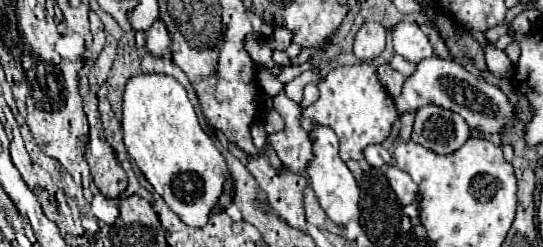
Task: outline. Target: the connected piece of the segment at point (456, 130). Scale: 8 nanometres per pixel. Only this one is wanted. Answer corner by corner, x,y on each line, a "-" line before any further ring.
427,105
417,111
411,141
437,153
449,155
463,147
469,139
469,127
461,115
437,105

